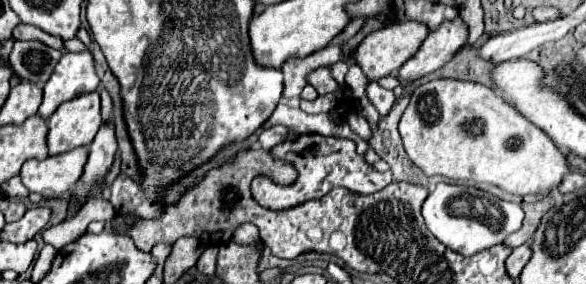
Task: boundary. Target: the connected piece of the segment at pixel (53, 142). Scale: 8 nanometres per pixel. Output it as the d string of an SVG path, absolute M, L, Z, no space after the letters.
M96 91L62 103L48 119L48 153L60 155L76 147L88 147L100 125L100 95Z

